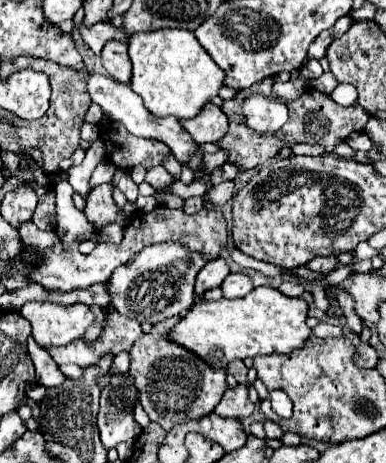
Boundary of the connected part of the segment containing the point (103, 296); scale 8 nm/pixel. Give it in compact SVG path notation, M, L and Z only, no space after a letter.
M106 283L88 287L84 291L72 291L58 295L58 303L70 305L70 303L84 303L84 305L102 305L110 307L110 293L106 291Z

